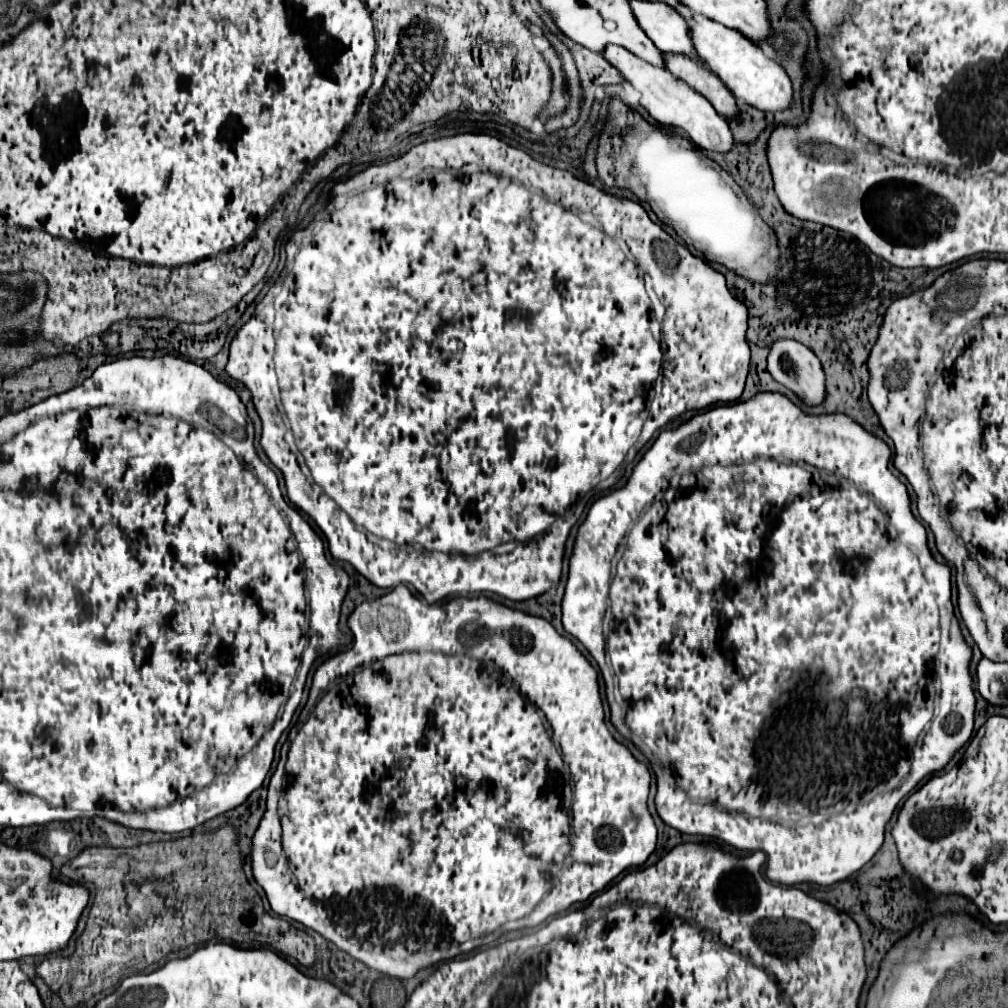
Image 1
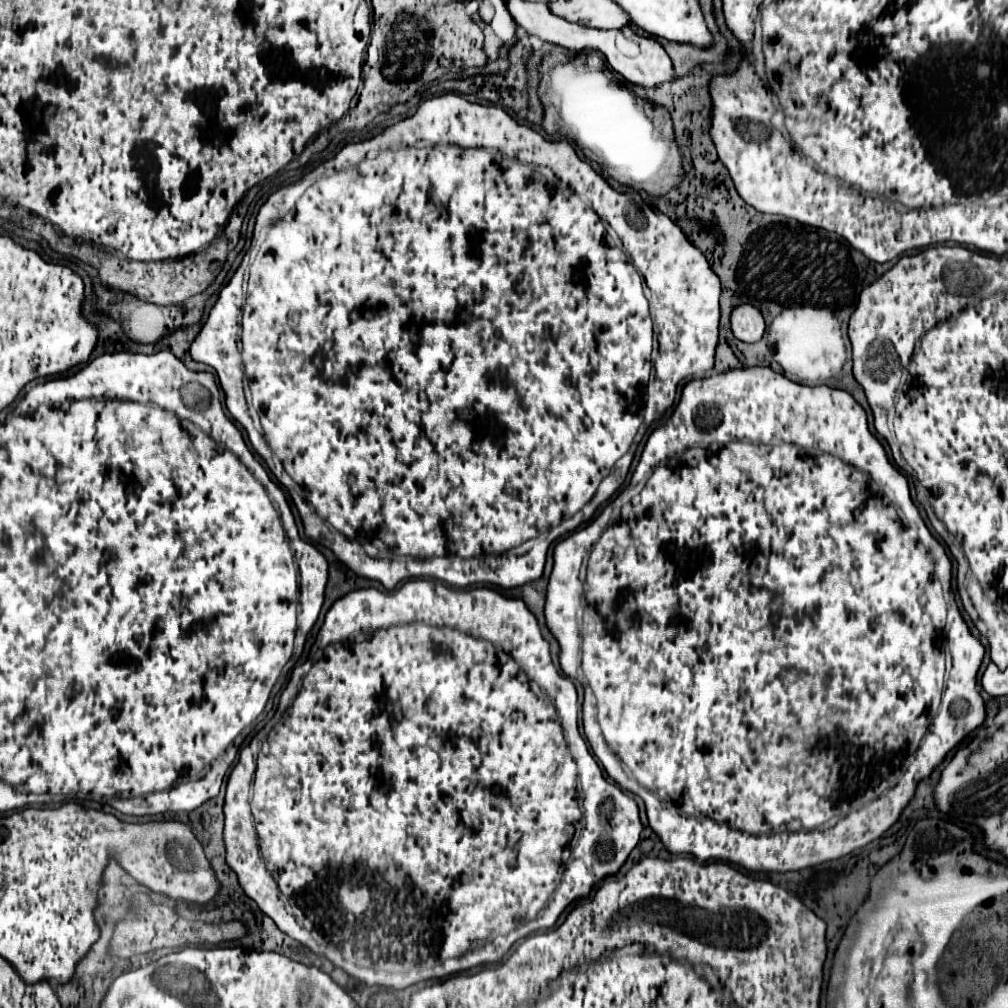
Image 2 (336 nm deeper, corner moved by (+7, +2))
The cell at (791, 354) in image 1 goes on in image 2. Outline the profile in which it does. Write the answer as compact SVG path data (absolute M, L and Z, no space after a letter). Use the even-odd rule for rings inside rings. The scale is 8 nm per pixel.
M737 305L737 309L731 313L731 331L739 341L759 341L765 333L765 321L759 309L753 309L753 305Z

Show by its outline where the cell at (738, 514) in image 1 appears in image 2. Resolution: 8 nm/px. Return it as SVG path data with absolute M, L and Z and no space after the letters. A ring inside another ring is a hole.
M739 367L705 379L693 379L683 387L673 415L649 435L631 483L621 494L626 497L619 495L599 517L555 545L555 563L545 601L545 623L559 643L561 671L585 687L583 729L607 775L643 799L645 809L649 809L649 827L659 835L669 853L691 853L697 861L723 861L747 871L787 873L845 857L879 839L915 797L917 783L929 777L953 747L983 725L985 703L977 691L977 671L985 647L971 635L959 609L953 607L950 558L923 519L919 521L921 515L909 497L907 479L889 463L883 445L871 435L863 407L843 389L827 385L805 387L769 367ZM869 479L879 485L879 493L869 485ZM586 554L589 563L582 583L579 573ZM841 805L849 805L849 817L845 819L841 819ZM833 817L839 817L833 827L821 827L821 821Z

